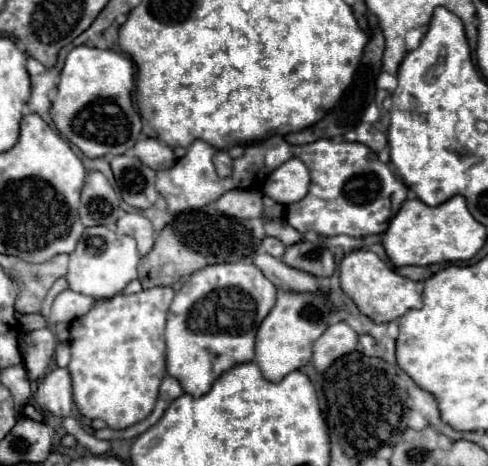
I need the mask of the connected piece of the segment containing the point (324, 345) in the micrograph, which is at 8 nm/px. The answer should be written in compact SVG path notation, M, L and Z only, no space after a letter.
M347 323L329 325L327 331L313 345L313 365L317 373L325 373L325 369L339 357L355 351L357 333Z

